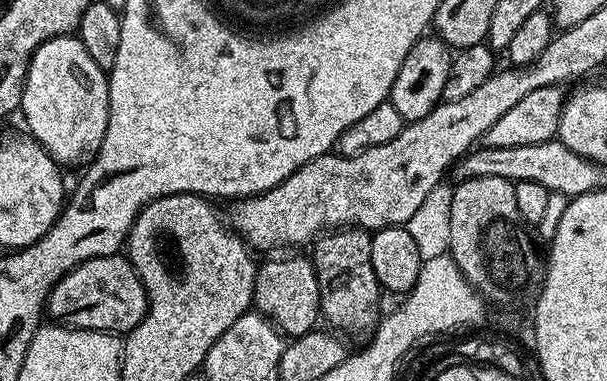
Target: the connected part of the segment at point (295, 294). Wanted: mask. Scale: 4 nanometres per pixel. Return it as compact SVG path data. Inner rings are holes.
M308 255L281 256L278 260L262 263L255 278L253 303L256 311L273 321L286 337L302 336L314 331L321 316L321 295L312 259Z

